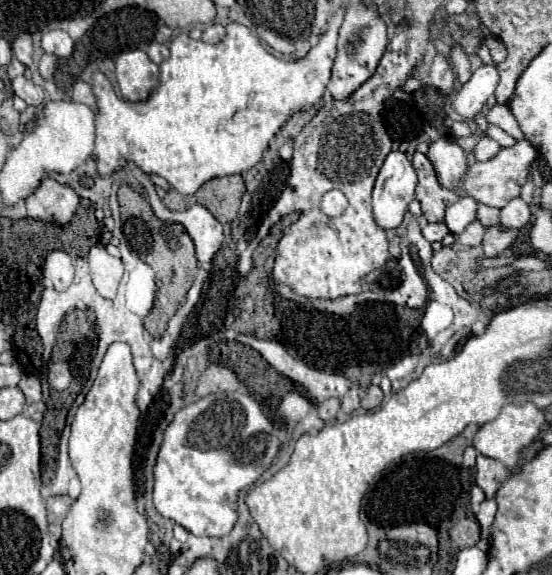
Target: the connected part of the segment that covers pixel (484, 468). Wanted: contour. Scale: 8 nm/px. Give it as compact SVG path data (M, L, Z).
M477 456L477 474L475 474L475 484L485 492L485 498L493 498L495 492L507 482L507 468L491 460L487 456Z

